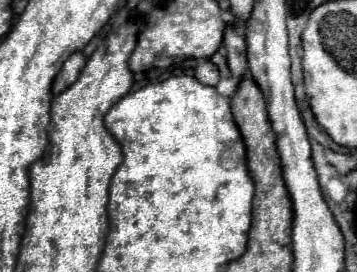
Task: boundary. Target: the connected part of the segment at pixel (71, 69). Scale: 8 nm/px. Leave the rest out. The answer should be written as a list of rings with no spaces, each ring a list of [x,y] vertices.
[[[82,52],[72,54],[72,56],[64,62],[64,66],[62,66],[60,74],[54,78],[52,94],[54,94],[54,96],[58,96],[58,94],[60,94],[60,92],[64,92],[68,86],[72,86],[72,82],[76,82],[76,78],[78,78],[80,70],[84,68],[84,64],[86,64],[86,58],[82,56]]]

